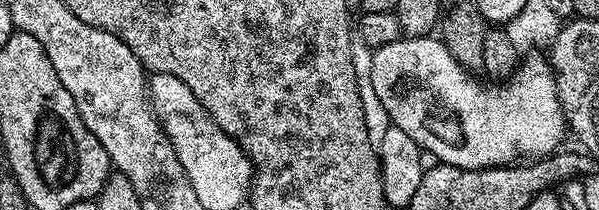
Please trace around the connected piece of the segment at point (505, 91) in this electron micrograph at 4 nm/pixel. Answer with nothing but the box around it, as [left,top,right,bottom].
[371,36,567,169]

